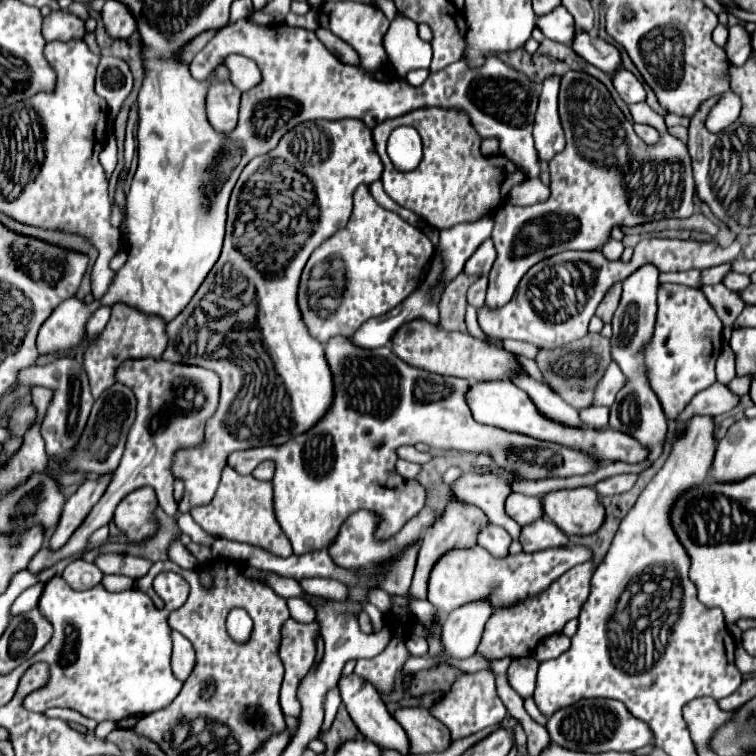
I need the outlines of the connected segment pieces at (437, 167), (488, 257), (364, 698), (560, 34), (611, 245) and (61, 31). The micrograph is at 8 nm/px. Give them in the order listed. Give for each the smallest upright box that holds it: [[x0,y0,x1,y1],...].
[[373,108,527,230],[463,240,495,276],[339,674,411,754],[537,6,575,44],[601,238,623,260],[43,10,85,42]]

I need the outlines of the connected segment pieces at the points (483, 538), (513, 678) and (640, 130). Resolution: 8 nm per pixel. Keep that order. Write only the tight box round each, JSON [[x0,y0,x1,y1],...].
[[479,524,511,558],[509,656,539,699],[635,124,659,144]]

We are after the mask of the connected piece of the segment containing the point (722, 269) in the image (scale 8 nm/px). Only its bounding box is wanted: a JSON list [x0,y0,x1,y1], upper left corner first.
[701,264,731,284]

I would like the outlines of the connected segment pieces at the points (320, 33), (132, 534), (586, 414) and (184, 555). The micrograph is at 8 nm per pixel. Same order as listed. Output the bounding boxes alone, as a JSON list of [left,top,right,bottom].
[[315,28,359,64],[113,488,157,540],[577,406,609,428],[167,538,197,568]]

